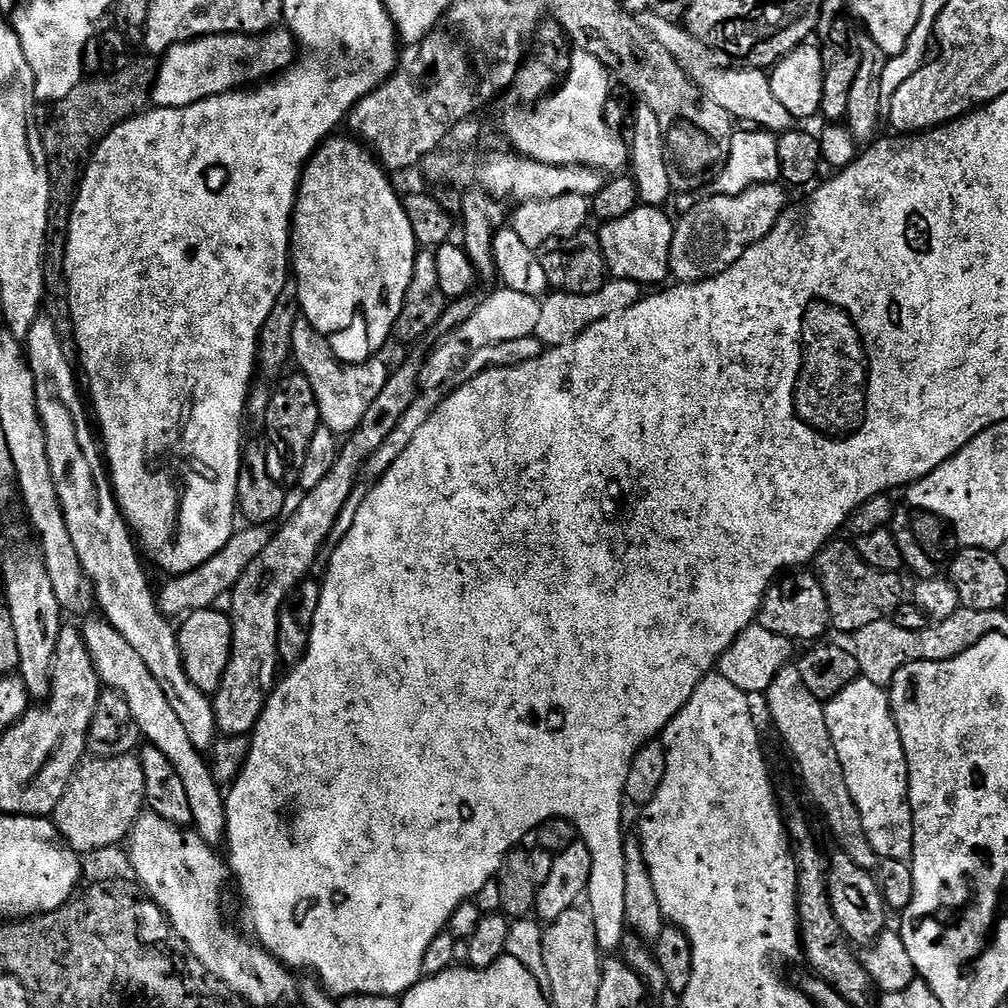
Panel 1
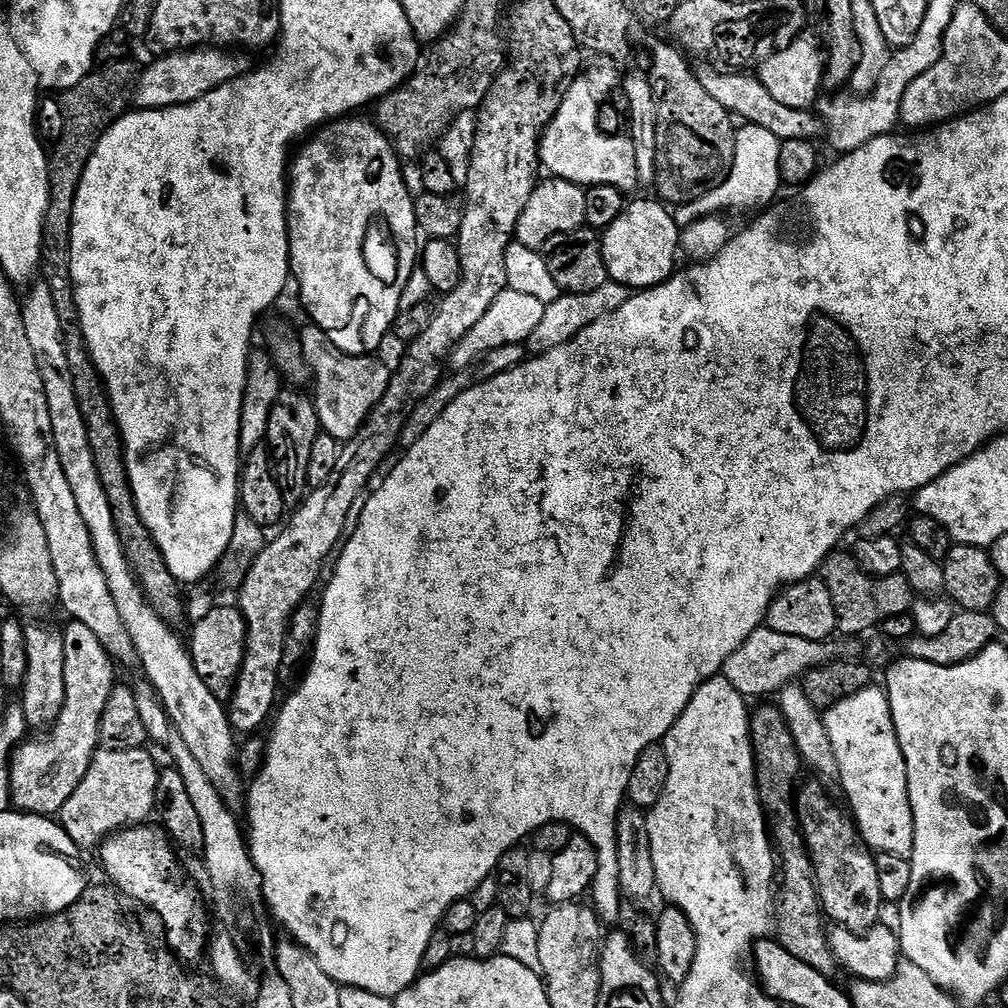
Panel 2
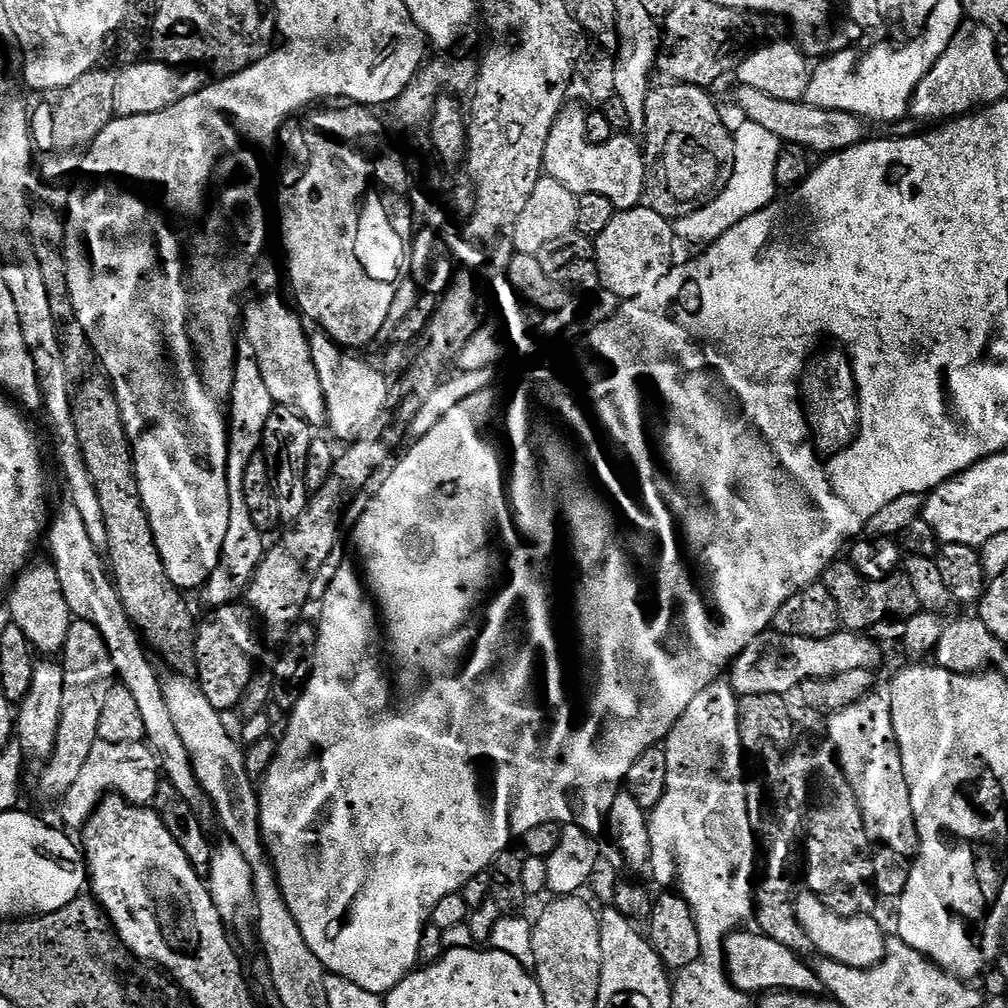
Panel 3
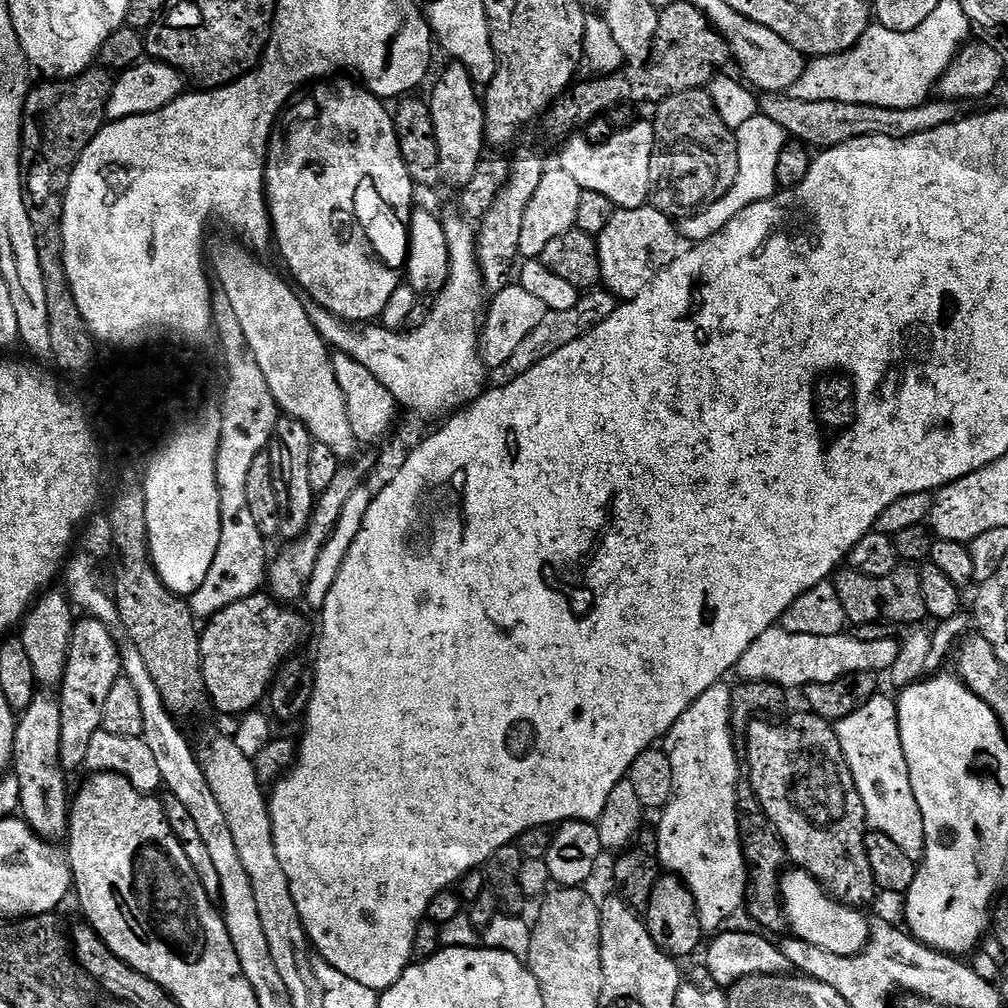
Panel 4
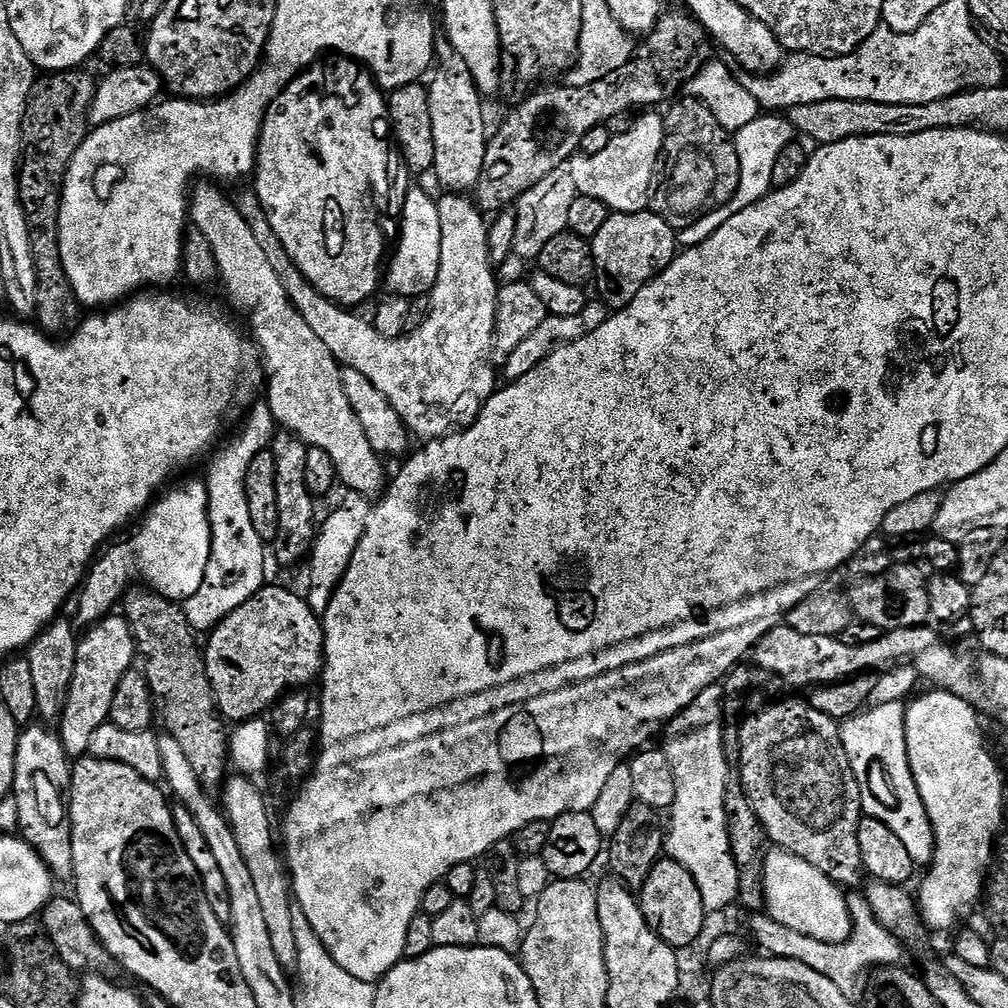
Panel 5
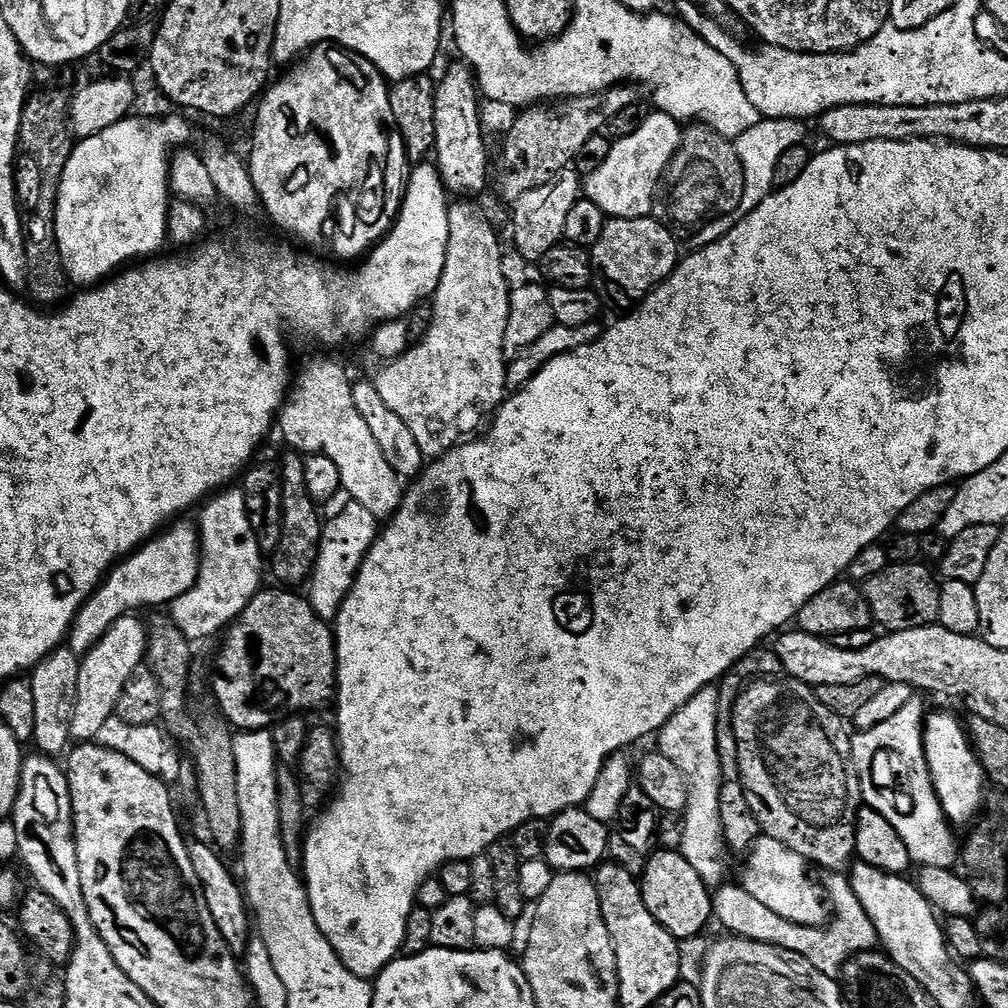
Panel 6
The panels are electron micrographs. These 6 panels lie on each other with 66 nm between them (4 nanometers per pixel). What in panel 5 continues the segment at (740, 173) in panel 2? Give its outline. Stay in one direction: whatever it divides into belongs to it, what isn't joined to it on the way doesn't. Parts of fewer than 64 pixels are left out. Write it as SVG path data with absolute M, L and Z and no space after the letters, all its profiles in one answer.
M761 114L749 125L740 128L734 136L739 154L740 180L731 207L712 211L709 215L703 216L694 226L681 229L678 234L679 245L684 248L700 245L710 238L711 234L714 234L719 227L724 226L730 220L733 211L741 212L749 206L756 205L762 197L768 195L773 189L774 165L776 159L778 159L778 154L785 149L786 145L793 143L795 138L795 128L783 115L767 116L767 114Z

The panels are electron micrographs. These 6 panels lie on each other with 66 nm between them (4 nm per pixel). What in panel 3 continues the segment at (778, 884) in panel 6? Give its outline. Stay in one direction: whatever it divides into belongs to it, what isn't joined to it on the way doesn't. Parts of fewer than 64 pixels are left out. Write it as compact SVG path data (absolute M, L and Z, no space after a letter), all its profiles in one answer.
M804 890L796 897L796 917L810 938L813 949L825 960L842 962L851 968L875 968L884 957L886 935L880 929L875 915L839 916L824 905L810 891Z

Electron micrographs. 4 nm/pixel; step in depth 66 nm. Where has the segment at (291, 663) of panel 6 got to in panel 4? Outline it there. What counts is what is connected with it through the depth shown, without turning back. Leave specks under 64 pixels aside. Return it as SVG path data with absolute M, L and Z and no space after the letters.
M255 594L242 598L226 606L220 613L213 616L203 625L200 633L200 653L202 654L202 670L204 685L208 691L211 707L225 712L228 716L243 717L253 711L260 699L269 695L275 681L276 673L287 661L297 655L296 652L304 644L308 636L308 624L295 612L295 607L285 606L271 594Z

